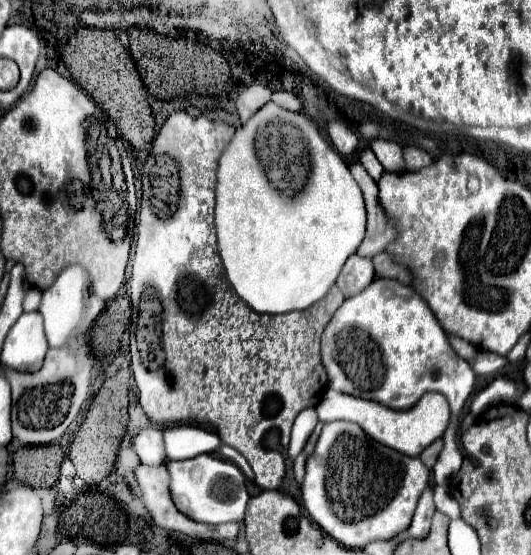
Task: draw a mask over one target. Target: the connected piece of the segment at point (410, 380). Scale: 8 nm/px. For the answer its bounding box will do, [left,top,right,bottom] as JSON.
[321,279,475,503]

